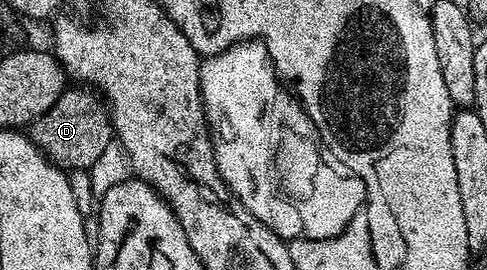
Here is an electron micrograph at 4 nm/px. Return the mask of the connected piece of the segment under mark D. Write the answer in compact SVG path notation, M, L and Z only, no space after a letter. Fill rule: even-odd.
M80 85L75 89L77 91L72 91L72 89L64 90L58 97L58 101L54 101L54 105L50 105L50 109L46 109L46 113L38 116L26 131L33 145L38 148L55 167L60 168L60 170L65 173L92 169L92 166L107 153L108 146L110 146L111 143L113 146L114 143L112 117L108 113L105 100L101 98L95 90L89 89L87 86Z

